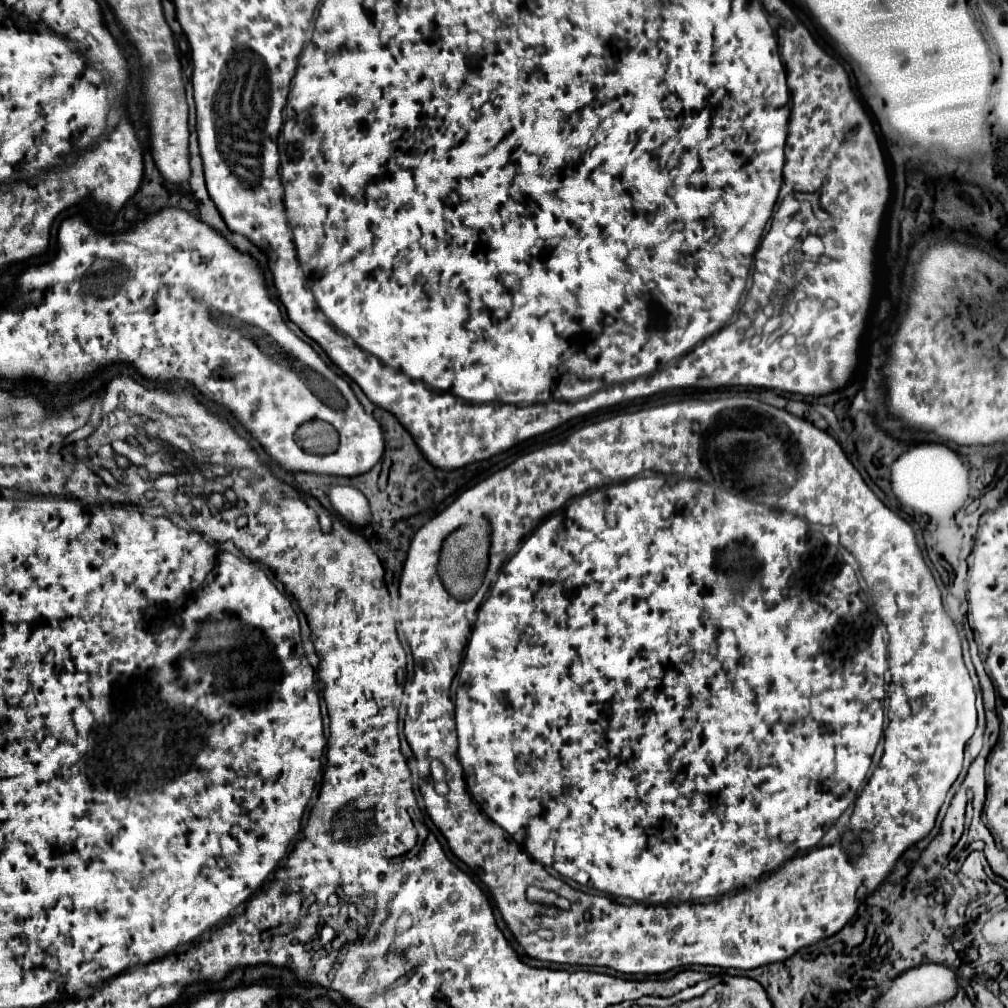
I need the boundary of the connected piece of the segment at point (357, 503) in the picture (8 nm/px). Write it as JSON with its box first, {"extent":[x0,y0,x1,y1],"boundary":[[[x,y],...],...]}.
{"extent":[329,484,371,526],"boundary":[[[333,484],[329,486],[329,500],[331,506],[351,524],[363,526],[369,522],[371,512],[369,512],[369,502],[367,498],[353,486],[341,486]]]}

